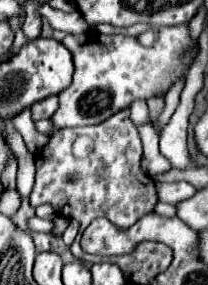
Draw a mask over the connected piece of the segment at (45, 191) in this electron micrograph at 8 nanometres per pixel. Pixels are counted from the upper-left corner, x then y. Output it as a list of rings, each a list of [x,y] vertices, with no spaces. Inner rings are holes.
[[[122,110],[98,126],[62,128],[54,132],[48,144],[36,156],[36,184],[30,194],[30,204],[52,204],[64,218],[76,218],[80,232],[94,220],[106,218],[120,230],[128,230],[130,224],[154,210],[158,202],[154,180],[150,180],[142,166],[142,142],[140,134],[130,122],[130,110]],[[78,136],[94,140],[92,152],[86,158],[72,154],[72,144]]]

